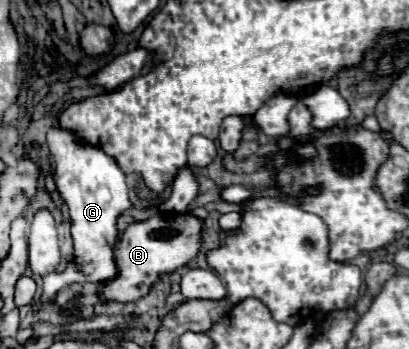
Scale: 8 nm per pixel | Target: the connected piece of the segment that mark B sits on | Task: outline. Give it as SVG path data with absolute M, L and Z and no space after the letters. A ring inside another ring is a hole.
M156 214L148 220L130 224L116 246L116 266L118 276L100 284L100 292L104 300L114 302L134 302L148 294L150 286L158 280L158 276L166 272L174 272L186 266L200 250L200 230L202 222L198 218L190 218L190 214ZM192 226L192 234L190 234Z

